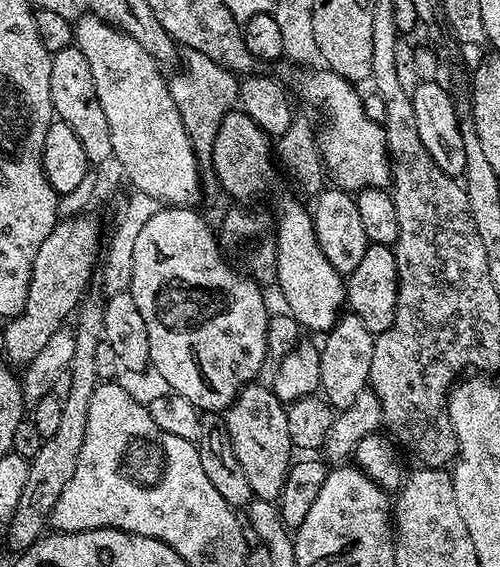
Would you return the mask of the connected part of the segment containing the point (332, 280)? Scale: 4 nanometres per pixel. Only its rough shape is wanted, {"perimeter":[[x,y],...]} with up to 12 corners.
{"perimeter":[[298,200],[276,216],[276,285],[303,329],[325,334],[346,304]]}

